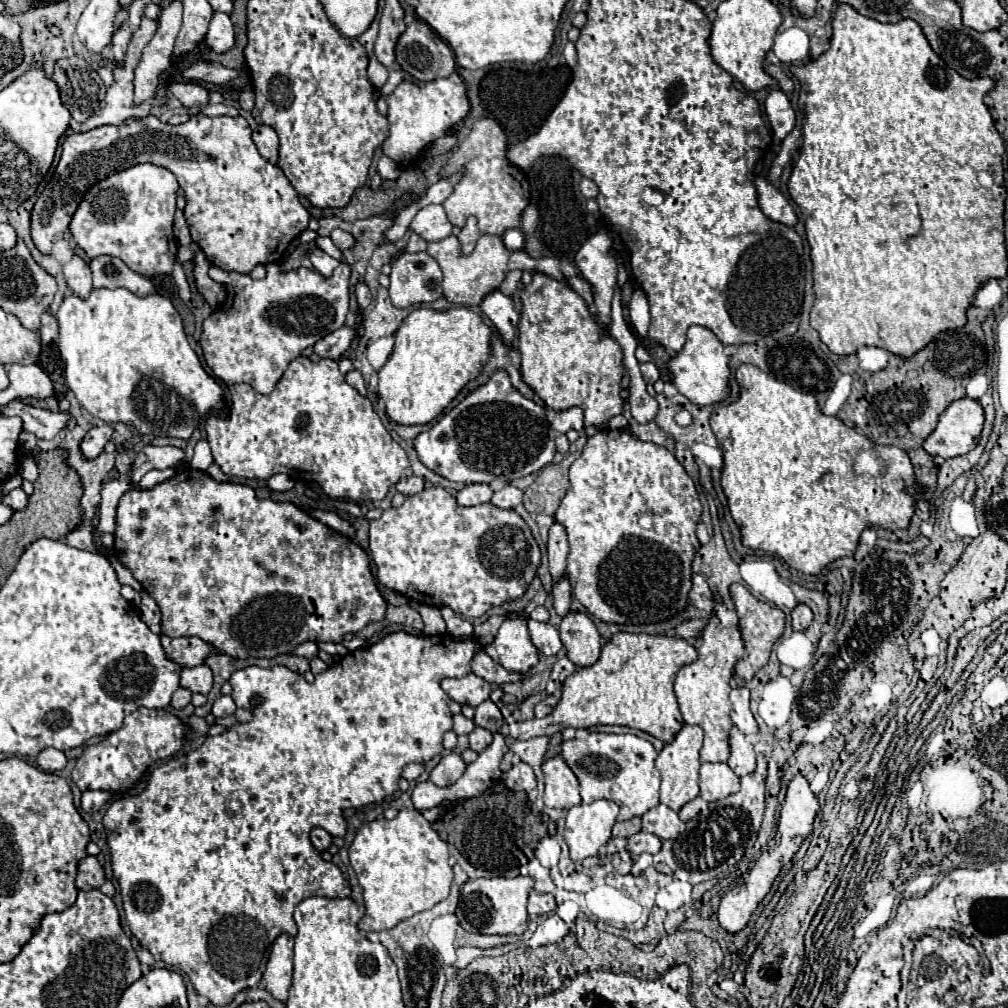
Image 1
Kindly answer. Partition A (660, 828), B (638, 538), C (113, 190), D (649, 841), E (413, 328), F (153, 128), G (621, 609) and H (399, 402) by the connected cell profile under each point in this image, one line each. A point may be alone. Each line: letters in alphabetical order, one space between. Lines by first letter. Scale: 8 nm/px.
A
B G
C
D
E H
F

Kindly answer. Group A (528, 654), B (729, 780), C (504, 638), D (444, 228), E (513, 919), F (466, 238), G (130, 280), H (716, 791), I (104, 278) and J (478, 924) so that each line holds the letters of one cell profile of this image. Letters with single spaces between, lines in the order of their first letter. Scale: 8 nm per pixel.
A C
B H
D
E J
F
G I

